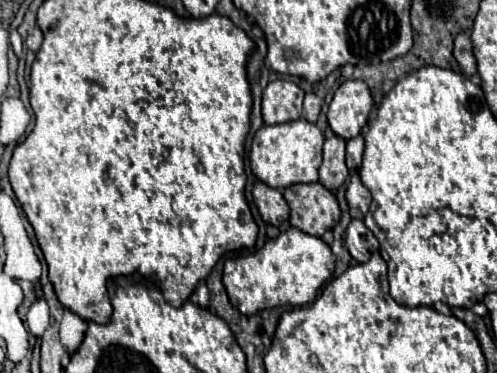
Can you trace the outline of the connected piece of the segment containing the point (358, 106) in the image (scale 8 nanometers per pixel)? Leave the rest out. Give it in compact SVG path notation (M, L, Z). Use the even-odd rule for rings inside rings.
M345 80L327 110L329 128L345 138L351 140L359 136L361 128L367 124L369 114L373 110L373 96L369 86L363 80Z

